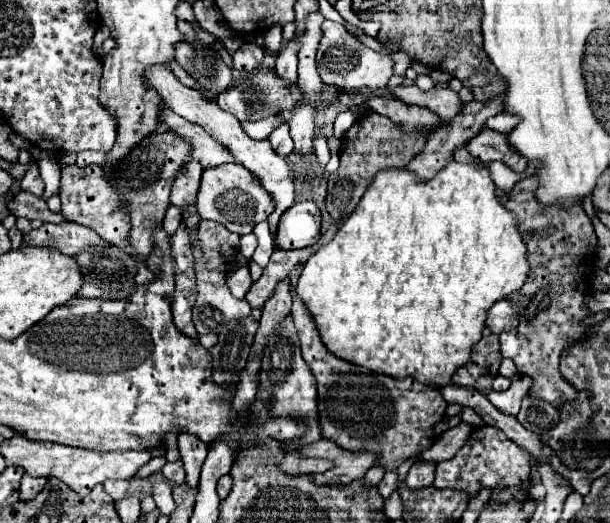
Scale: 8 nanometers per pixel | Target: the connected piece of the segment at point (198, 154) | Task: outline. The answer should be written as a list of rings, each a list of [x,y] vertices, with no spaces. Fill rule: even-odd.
[[[170,108],[162,110],[162,120],[168,124],[170,130],[178,132],[178,136],[182,136],[192,144],[192,158],[198,160],[202,168],[216,168],[226,162],[236,162],[232,160],[232,154],[228,152],[228,148],[224,148],[220,142],[208,136],[204,128],[184,120],[182,116],[174,114]]]

